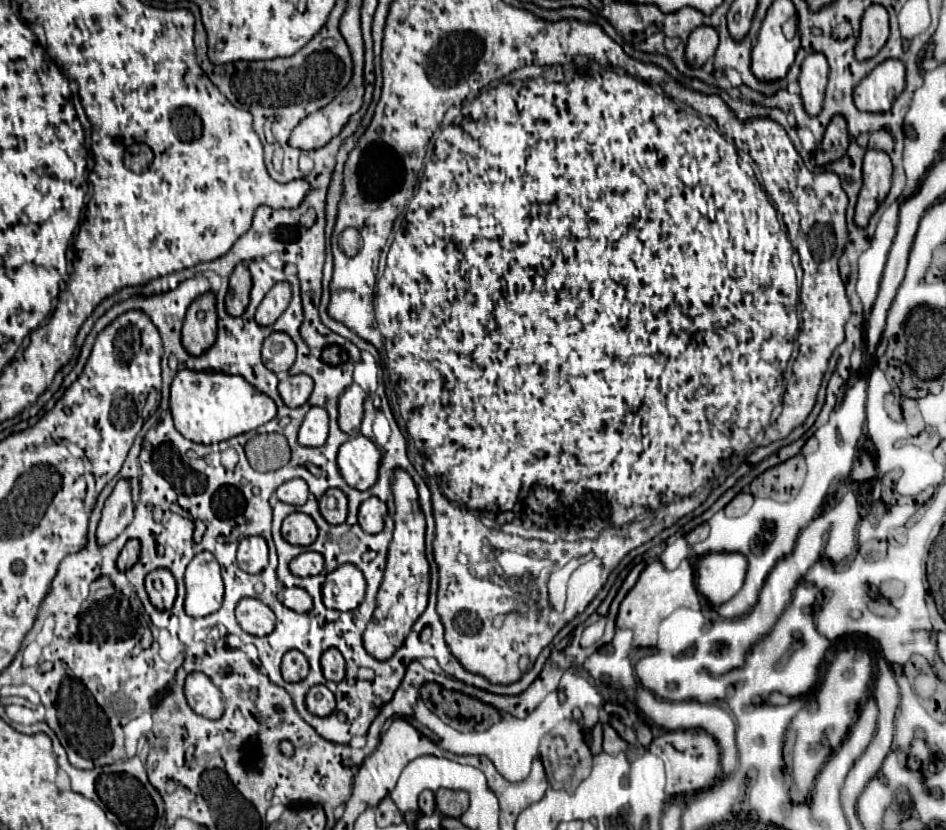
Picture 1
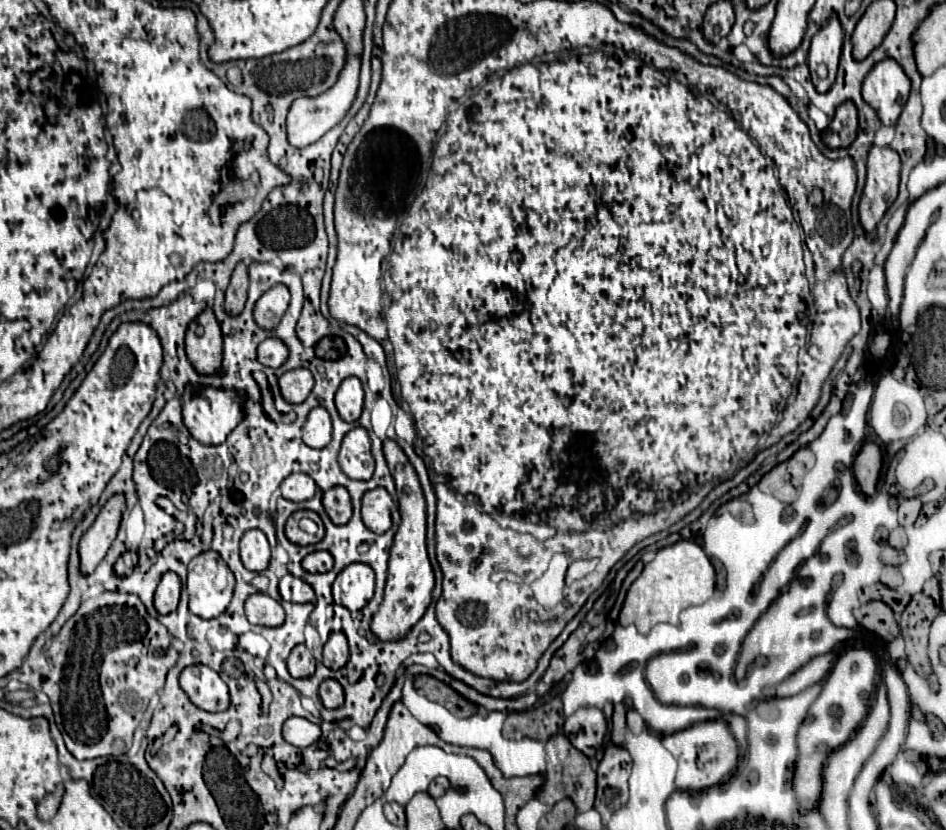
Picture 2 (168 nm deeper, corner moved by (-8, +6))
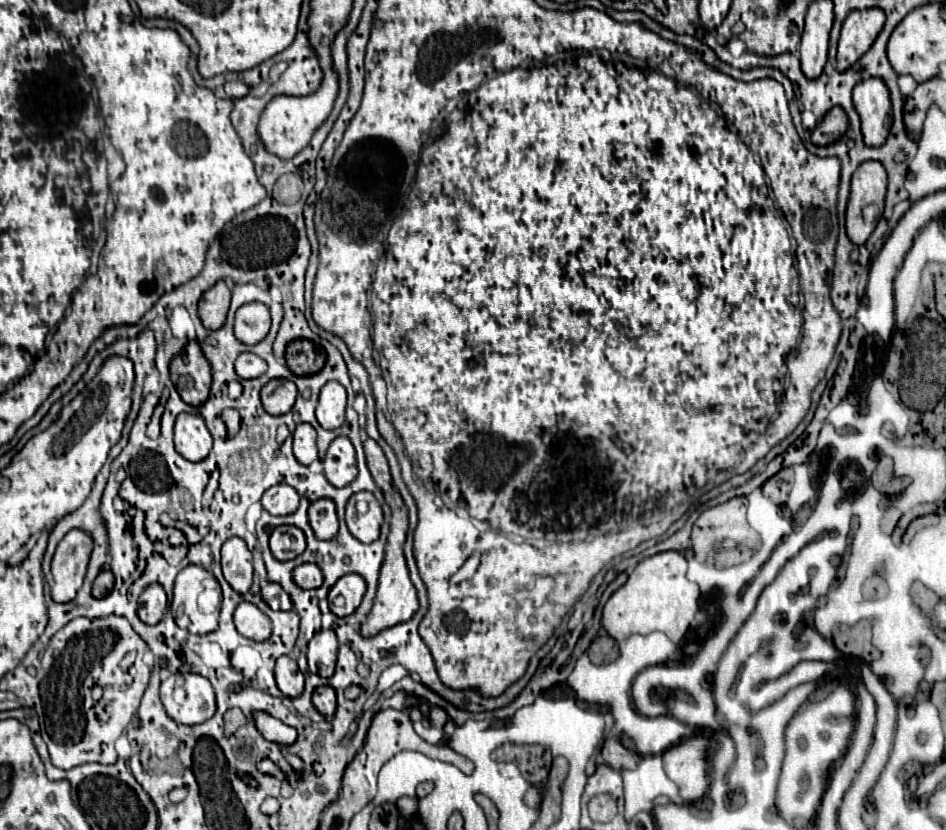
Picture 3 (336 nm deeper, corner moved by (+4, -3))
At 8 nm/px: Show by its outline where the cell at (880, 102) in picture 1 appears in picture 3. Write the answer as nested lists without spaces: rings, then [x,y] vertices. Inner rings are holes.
[[[869,77],[857,83],[853,89],[853,103],[861,117],[865,143],[871,147],[883,145],[893,121],[891,97],[885,81],[879,77]]]

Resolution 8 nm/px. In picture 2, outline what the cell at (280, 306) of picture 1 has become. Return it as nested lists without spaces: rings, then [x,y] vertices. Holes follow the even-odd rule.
[[[273,286],[257,300],[253,308],[253,318],[259,328],[273,330],[281,322],[287,306],[289,306],[289,290],[285,290],[285,286]]]

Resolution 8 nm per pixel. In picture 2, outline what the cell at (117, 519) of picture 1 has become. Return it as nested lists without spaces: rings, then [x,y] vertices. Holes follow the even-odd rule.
[[[121,494],[109,498],[109,502],[101,508],[95,522],[91,524],[91,528],[81,536],[81,542],[79,542],[81,574],[85,576],[91,574],[97,568],[97,564],[105,558],[109,546],[113,544],[113,538],[117,536],[123,510],[125,510],[125,498]]]

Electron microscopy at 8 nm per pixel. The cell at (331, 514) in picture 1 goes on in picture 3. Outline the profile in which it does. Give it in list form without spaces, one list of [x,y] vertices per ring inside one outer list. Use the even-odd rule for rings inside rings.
[[[317,499],[309,505],[309,523],[317,539],[331,539],[337,535],[337,513],[331,499]]]

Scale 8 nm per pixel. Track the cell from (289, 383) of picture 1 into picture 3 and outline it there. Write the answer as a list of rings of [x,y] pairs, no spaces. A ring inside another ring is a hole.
[[[271,379],[261,389],[261,401],[267,413],[283,415],[289,413],[297,397],[297,387],[289,379]]]

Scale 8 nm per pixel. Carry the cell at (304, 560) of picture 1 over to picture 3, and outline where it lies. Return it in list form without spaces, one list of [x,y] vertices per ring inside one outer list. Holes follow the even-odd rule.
[[[301,563],[293,571],[293,581],[303,589],[315,589],[323,583],[323,573],[315,563]]]

